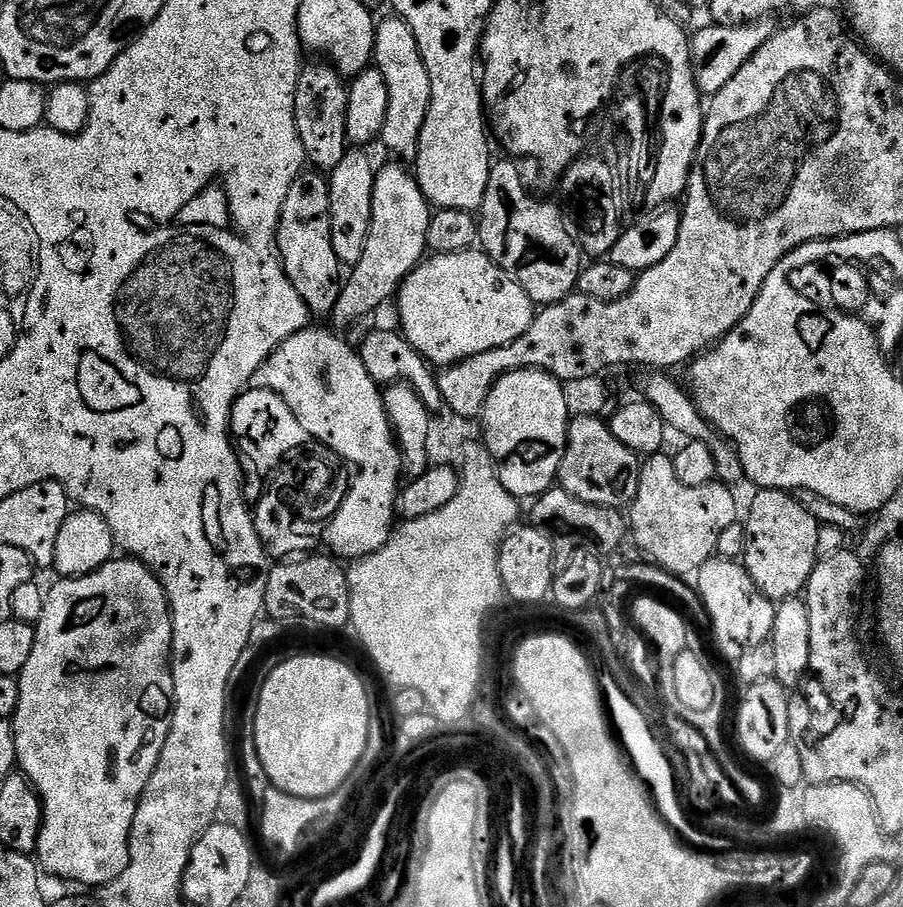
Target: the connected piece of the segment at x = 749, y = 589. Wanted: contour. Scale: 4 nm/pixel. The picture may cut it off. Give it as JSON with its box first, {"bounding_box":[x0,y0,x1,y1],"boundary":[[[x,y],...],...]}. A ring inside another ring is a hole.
{"bounding_box":[694,560,776,662],"boundary":[[[708,560],[695,573],[694,588],[708,612],[712,636],[721,654],[729,662],[740,660],[742,654],[746,654],[746,650],[754,650],[754,646],[762,646],[771,641],[776,604],[758,591],[754,586],[754,578],[750,578],[740,560]]]}

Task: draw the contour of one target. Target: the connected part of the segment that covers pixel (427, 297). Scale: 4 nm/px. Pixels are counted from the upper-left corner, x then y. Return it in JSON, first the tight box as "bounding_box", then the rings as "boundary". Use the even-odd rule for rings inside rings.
{"bounding_box":[398,250,538,370],"boundary":[[[482,250],[429,255],[405,278],[398,293],[399,300],[399,331],[410,342],[410,346],[414,346],[418,355],[440,370],[462,362],[474,354],[506,346],[514,342],[514,338],[522,338],[522,334],[530,330],[532,319],[538,311],[537,305],[532,303],[526,290],[522,290],[518,282],[509,280],[508,275]]]}

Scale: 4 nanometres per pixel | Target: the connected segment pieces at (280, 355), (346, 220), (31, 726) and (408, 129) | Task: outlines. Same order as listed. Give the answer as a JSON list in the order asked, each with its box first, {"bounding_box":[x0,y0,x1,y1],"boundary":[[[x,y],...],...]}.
[{"bounding_box":[251,326,402,562],"boundary":[[[309,326],[286,338],[286,342],[278,345],[268,361],[254,373],[251,387],[269,388],[272,391],[279,389],[279,394],[292,400],[292,408],[300,408],[300,404],[308,408],[308,392],[312,392],[312,432],[316,432],[315,443],[320,446],[325,444],[332,454],[344,452],[344,457],[352,456],[352,460],[360,464],[360,470],[355,472],[347,485],[339,513],[327,522],[322,535],[323,543],[328,543],[332,547],[330,552],[333,557],[355,562],[386,546],[386,542],[392,537],[394,525],[398,520],[394,505],[402,491],[400,448],[396,445],[396,438],[392,435],[392,424],[388,421],[384,409],[381,385],[376,384],[374,378],[370,378],[370,374],[366,374],[366,366],[362,366],[359,351],[353,345],[351,348],[340,337],[343,335],[325,328]]]},{"bounding_box":[328,150,377,266],"boundary":[[[349,150],[338,162],[338,166],[328,176],[330,190],[330,238],[334,242],[334,254],[338,254],[341,265],[351,266],[362,258],[362,250],[366,250],[366,238],[370,234],[370,218],[372,217],[372,199],[374,198],[374,182],[377,169],[372,168],[372,160],[364,150]]]},{"bounding_box":[10,558,174,889],"boundary":[[[113,558],[103,564],[97,572],[88,576],[73,576],[60,578],[56,585],[47,589],[44,598],[42,618],[34,625],[36,637],[34,650],[26,662],[26,666],[18,677],[20,682],[20,697],[18,710],[10,721],[16,764],[19,771],[36,788],[40,801],[44,807],[44,821],[42,830],[38,834],[38,846],[35,855],[38,864],[45,873],[57,876],[60,880],[73,880],[76,884],[89,884],[99,889],[126,870],[130,862],[130,834],[134,826],[134,814],[140,805],[142,794],[158,766],[158,758],[162,754],[162,746],[166,746],[166,738],[170,734],[172,725],[172,695],[174,682],[172,681],[172,612],[168,608],[168,599],[164,596],[164,588],[158,578],[140,560],[131,558]]]},{"bounding_box":[372,14,430,162],"boundary":[[[389,14],[384,21],[381,19],[377,23],[372,59],[382,78],[386,78],[386,95],[390,97],[379,143],[385,144],[396,155],[393,157],[404,162],[415,161],[420,131],[426,122],[426,110],[430,110],[430,74],[426,74],[426,66],[418,50],[418,38],[414,38],[414,30],[410,30],[401,16]]]}]

